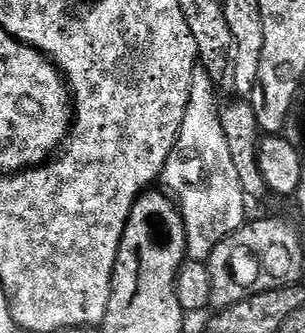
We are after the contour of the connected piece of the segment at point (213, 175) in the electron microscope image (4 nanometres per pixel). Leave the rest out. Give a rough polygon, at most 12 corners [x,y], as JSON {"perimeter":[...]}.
{"perimeter":[[199,66],[161,179],[187,257],[246,222],[220,103]]}

